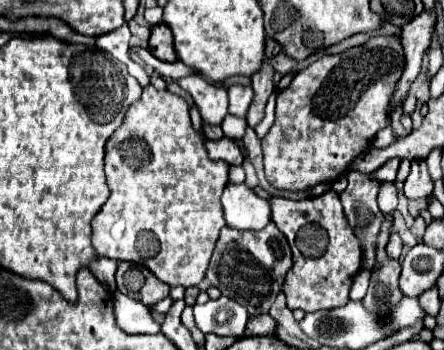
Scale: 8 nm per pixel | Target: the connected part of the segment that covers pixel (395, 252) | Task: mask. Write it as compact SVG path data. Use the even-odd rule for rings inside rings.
M396 231L390 233L390 241L388 241L388 255L392 255L392 259L398 259L402 251L402 239Z

